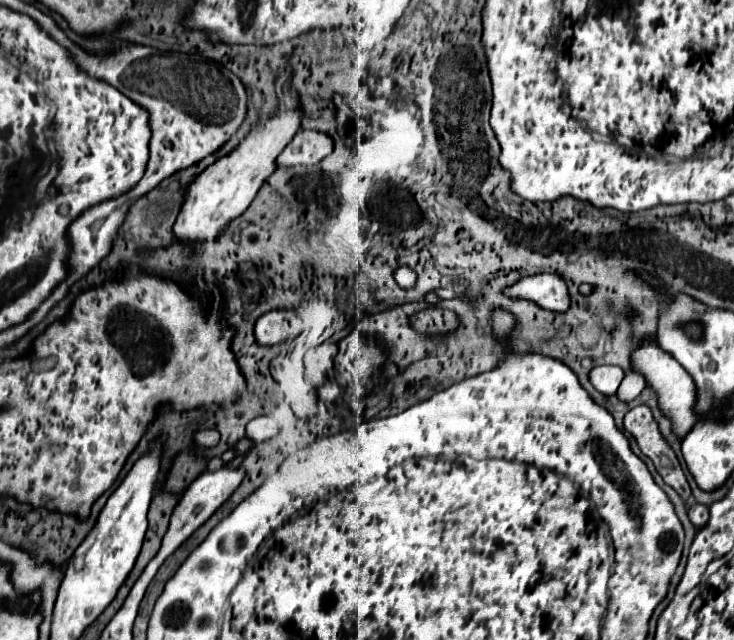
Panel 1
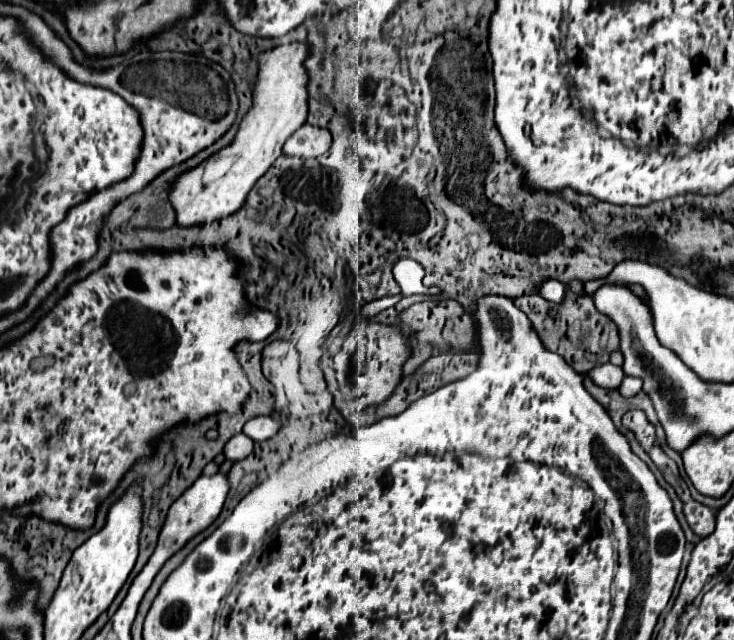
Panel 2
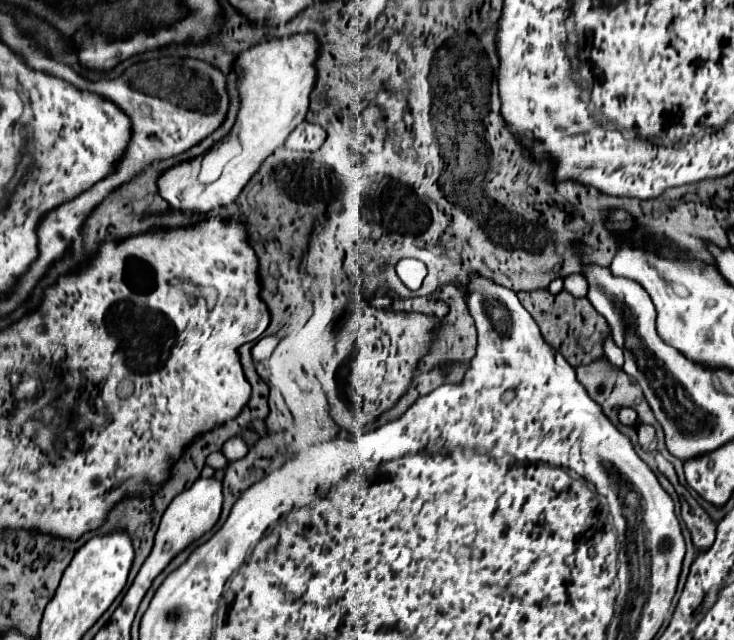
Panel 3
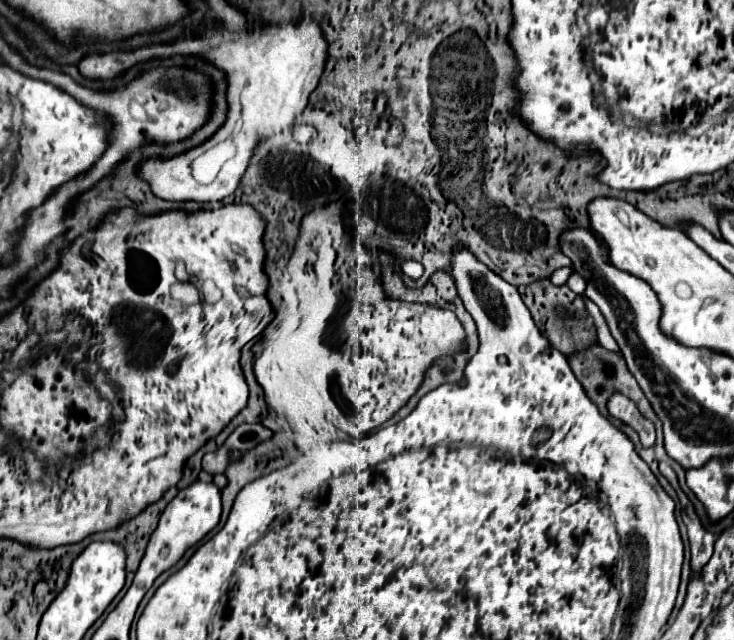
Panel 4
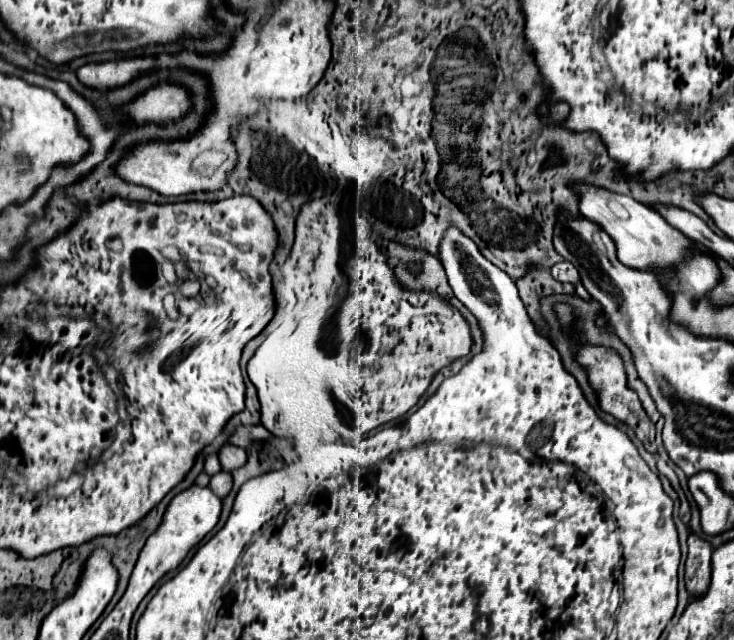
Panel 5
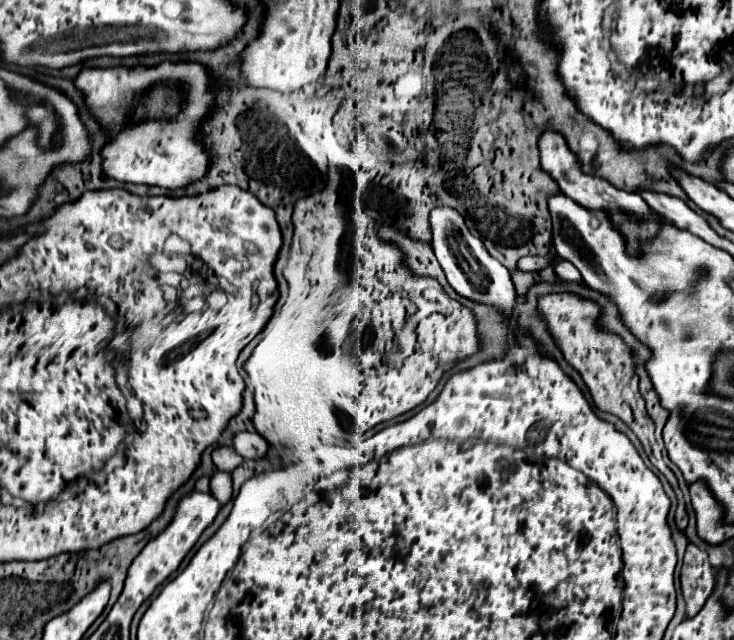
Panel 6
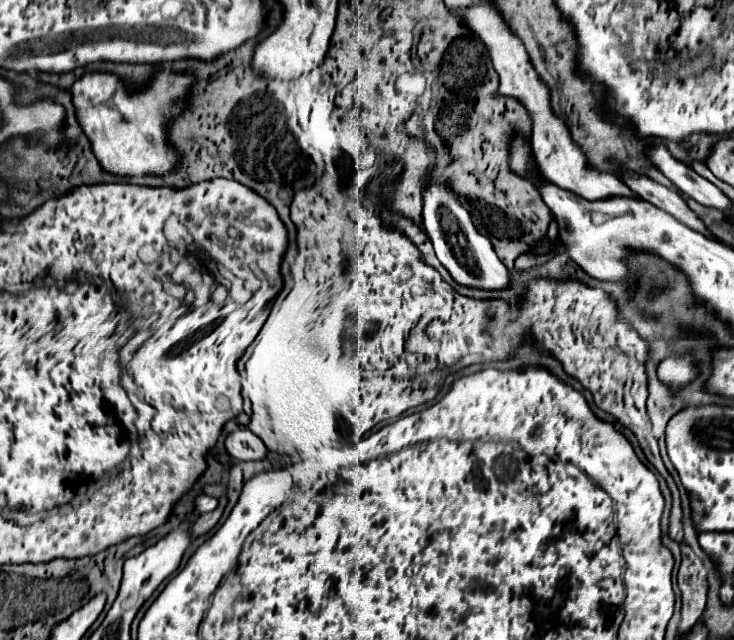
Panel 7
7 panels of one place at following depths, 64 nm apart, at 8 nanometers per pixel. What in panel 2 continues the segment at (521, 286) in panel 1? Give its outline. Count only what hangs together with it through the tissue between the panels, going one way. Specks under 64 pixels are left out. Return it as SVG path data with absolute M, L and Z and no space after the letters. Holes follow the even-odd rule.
M544 280L538 286L538 294L544 296L544 300L548 300L552 304L562 304L564 292L566 292L566 286L558 280Z

